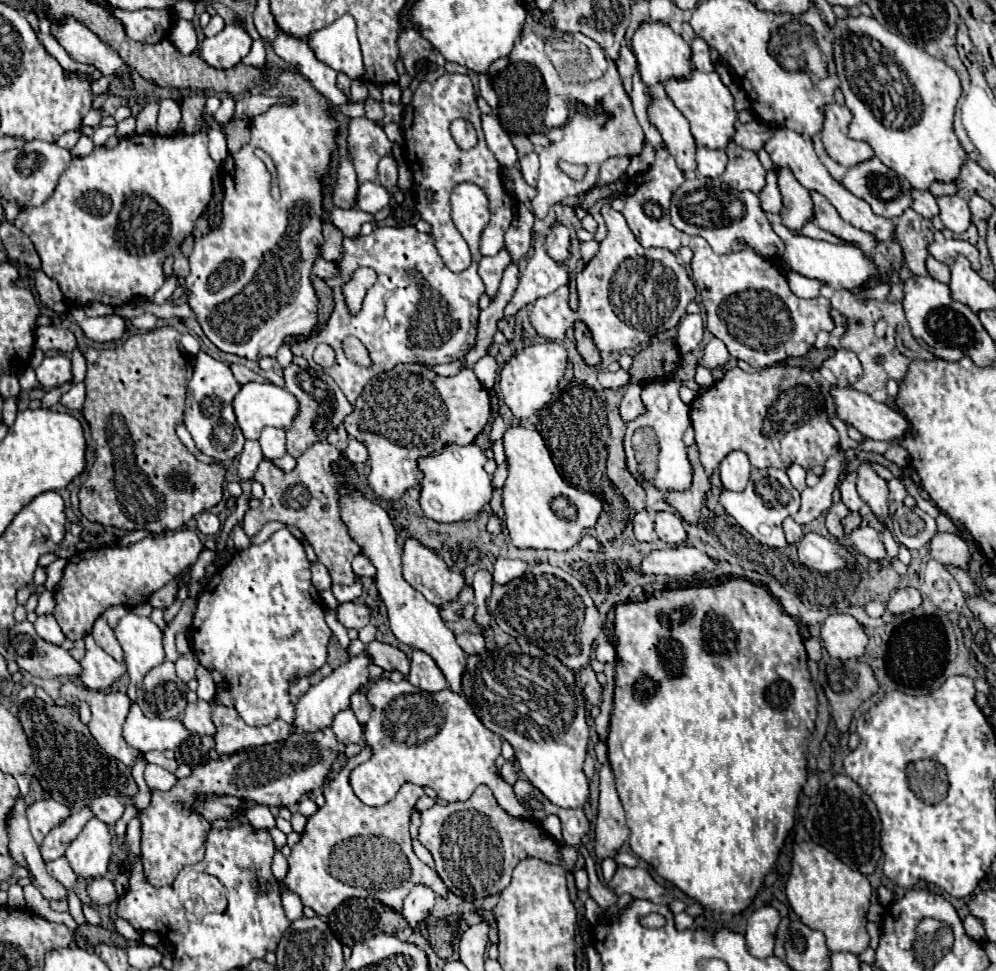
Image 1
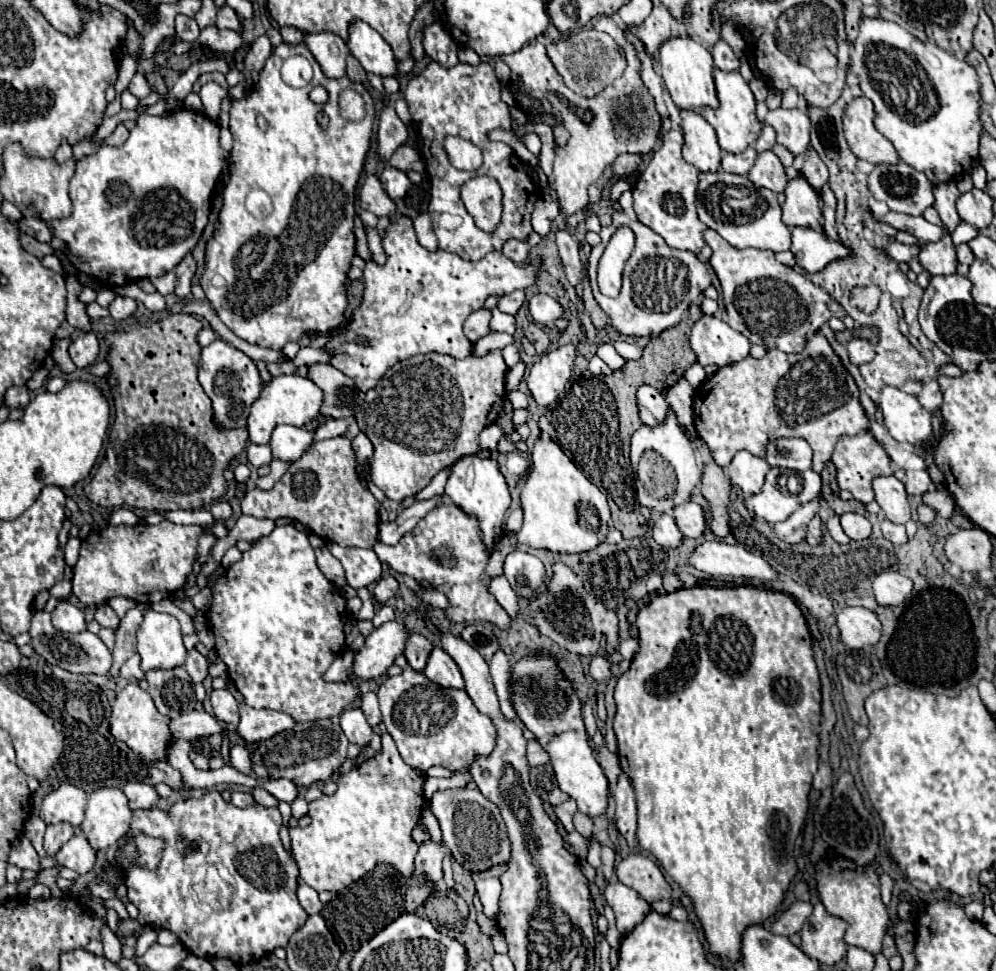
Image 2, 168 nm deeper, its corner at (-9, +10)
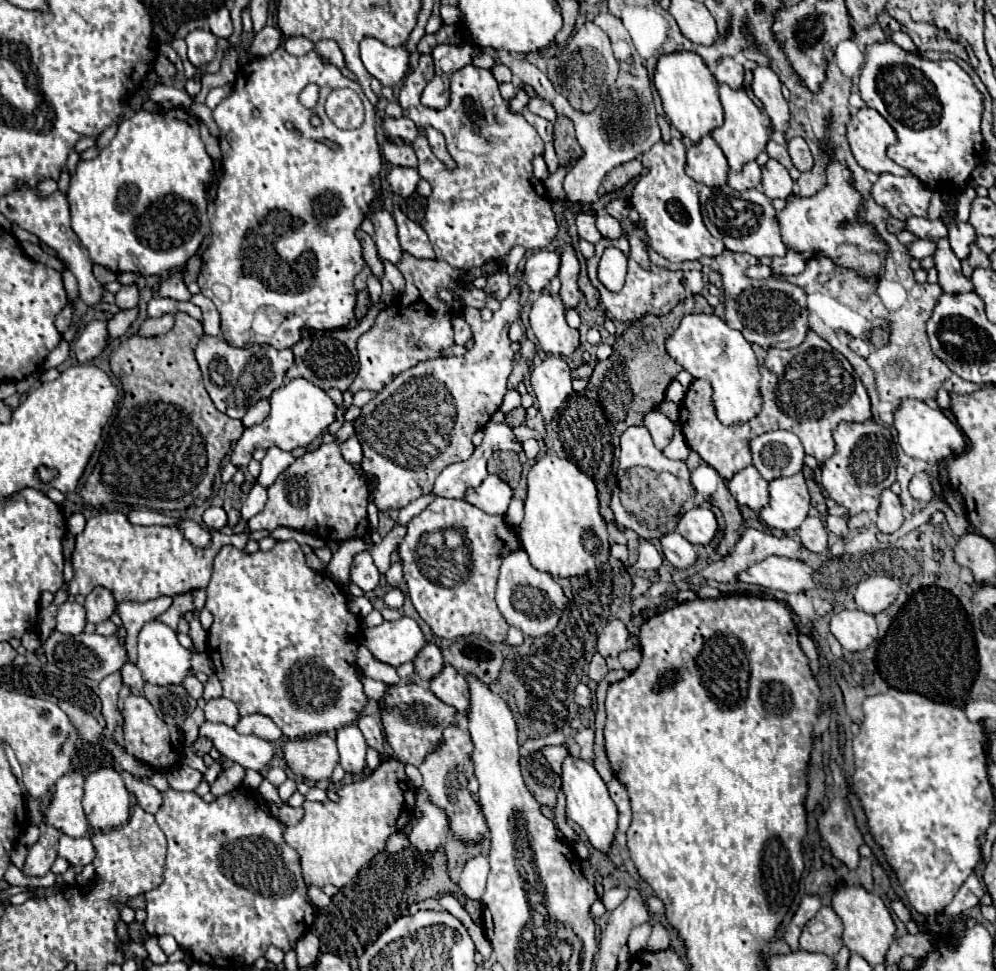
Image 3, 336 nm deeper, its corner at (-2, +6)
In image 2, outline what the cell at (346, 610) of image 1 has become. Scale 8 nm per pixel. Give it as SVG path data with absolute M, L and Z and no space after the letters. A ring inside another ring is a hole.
M387 576L387 578L381 578L375 588L373 588L373 596L377 598L379 604L385 604L389 598L393 598L395 594L399 592L399 582L393 578L393 576Z

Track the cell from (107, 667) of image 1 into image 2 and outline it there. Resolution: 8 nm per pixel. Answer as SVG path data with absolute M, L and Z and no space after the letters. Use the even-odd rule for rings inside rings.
M133 654L133 656L123 664L123 668L121 668L121 678L129 680L129 682L139 682L139 680L143 680L145 674L143 674L143 670L141 670L139 664L141 664L141 656L139 656L139 654Z

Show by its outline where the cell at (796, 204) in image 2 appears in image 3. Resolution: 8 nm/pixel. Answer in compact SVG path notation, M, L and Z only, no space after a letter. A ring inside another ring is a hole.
M830 162L828 172L830 172L830 188L824 188L810 198L800 198L800 196L788 198L784 210L778 214L782 242L788 248L794 248L806 256L826 254L836 264L844 268L856 268L870 278L872 274L878 274L880 262L886 254L886 246L874 236L870 226L860 226L860 224L852 224L846 228L840 226L840 222L848 218L852 220L856 216L862 196L850 186L850 172L846 170L844 164Z

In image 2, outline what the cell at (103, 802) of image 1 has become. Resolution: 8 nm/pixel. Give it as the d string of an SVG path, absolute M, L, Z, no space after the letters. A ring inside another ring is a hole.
M129 782L123 786L125 796L129 798L129 808L137 810L137 808L153 808L159 800L159 794L155 790L155 786L145 784L145 782Z

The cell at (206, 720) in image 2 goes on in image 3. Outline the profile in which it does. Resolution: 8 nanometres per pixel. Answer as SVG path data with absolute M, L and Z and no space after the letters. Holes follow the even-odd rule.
M206 720L200 726L198 734L204 738L210 738L214 748L222 756L226 756L250 770L260 772L268 764L268 760L274 756L274 748L270 742L266 742L258 736L242 736L226 724L214 724L214 722Z

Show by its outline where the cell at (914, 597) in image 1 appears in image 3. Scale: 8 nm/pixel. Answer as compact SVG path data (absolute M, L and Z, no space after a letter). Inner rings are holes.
M872 576L858 584L854 594L856 606L868 614L878 614L898 598L898 584L888 576Z

